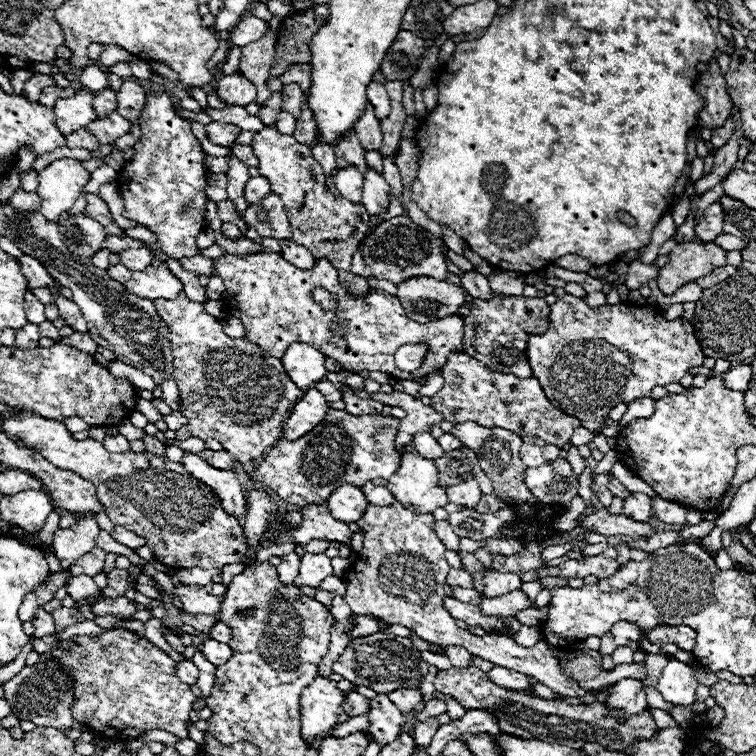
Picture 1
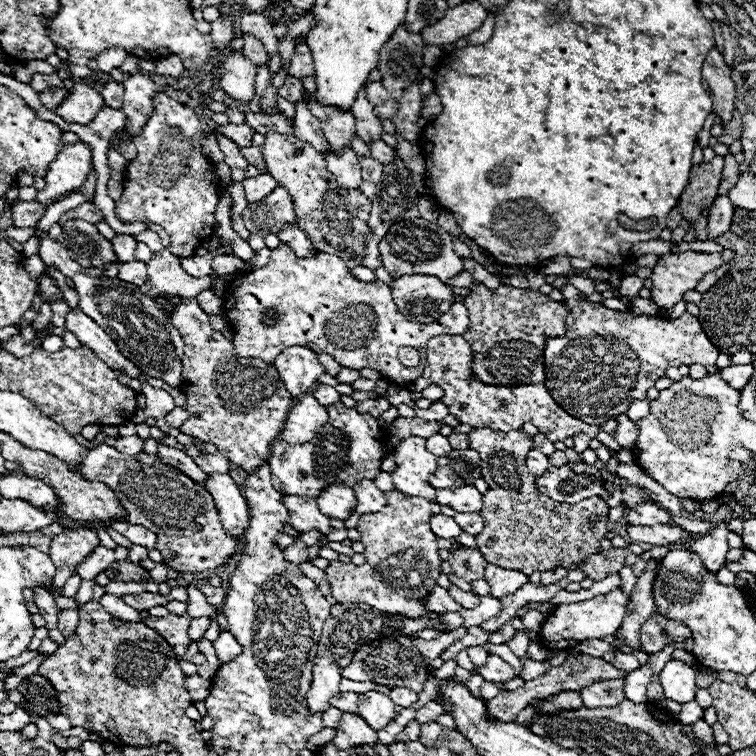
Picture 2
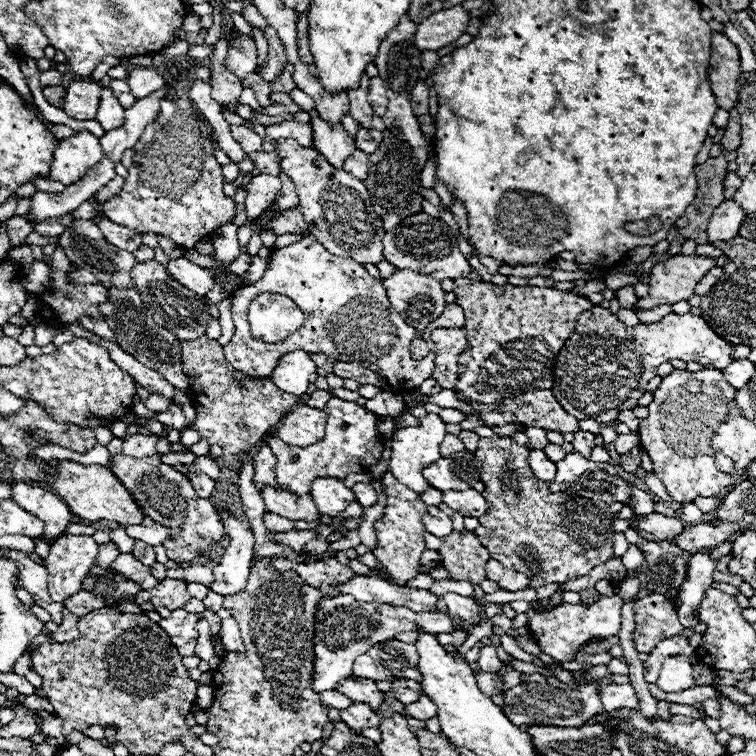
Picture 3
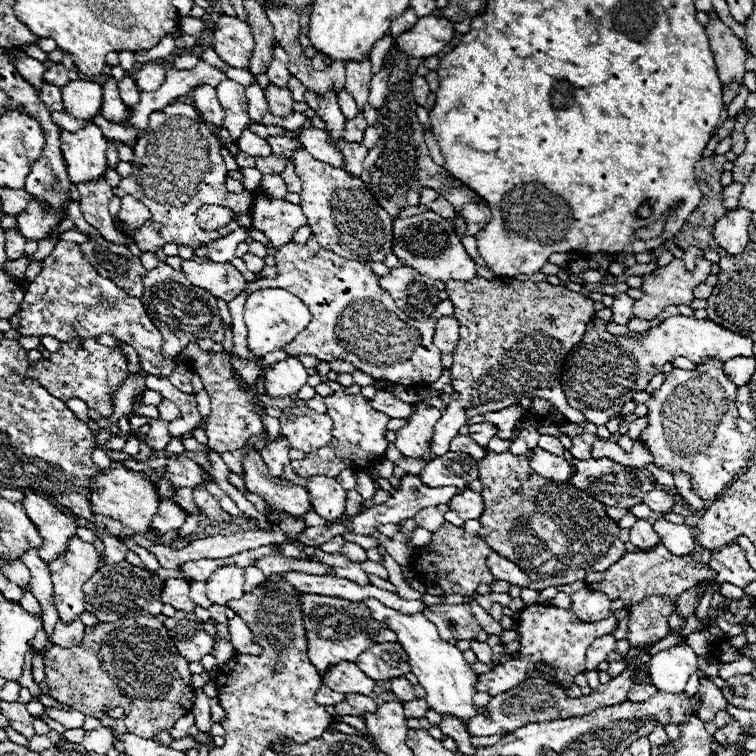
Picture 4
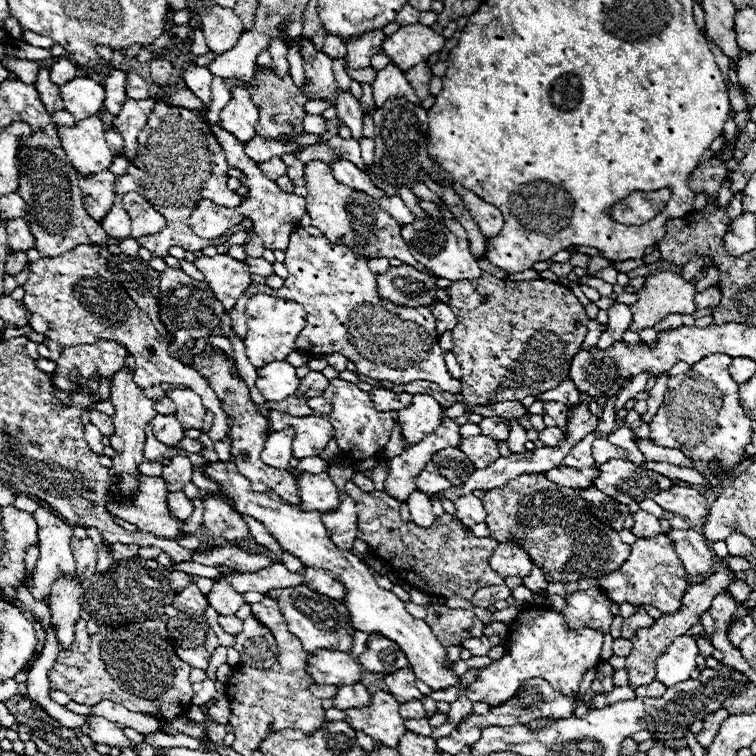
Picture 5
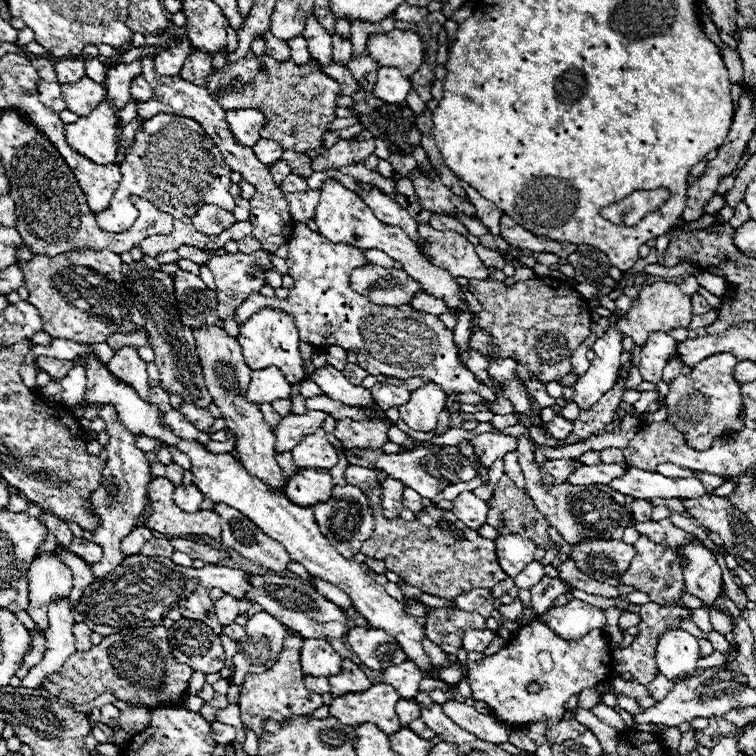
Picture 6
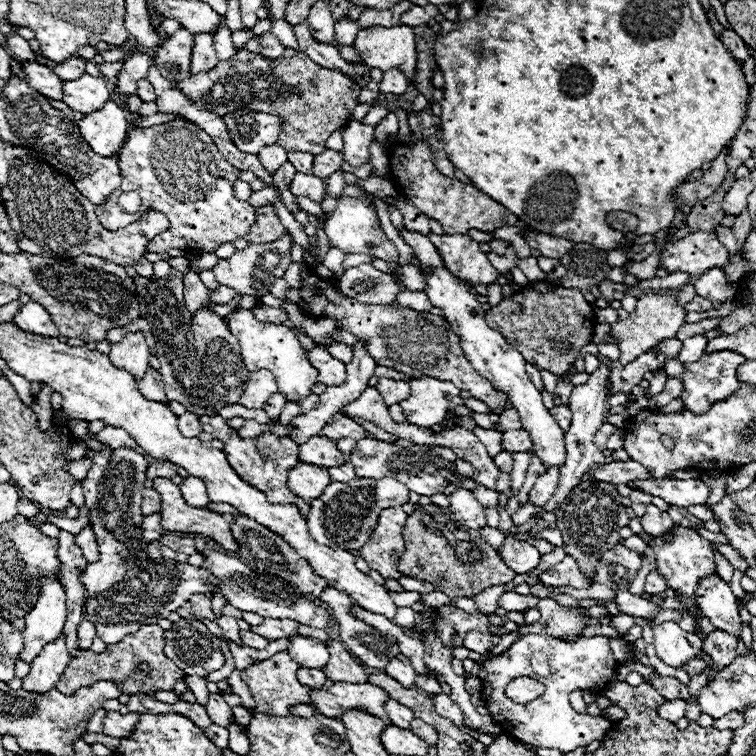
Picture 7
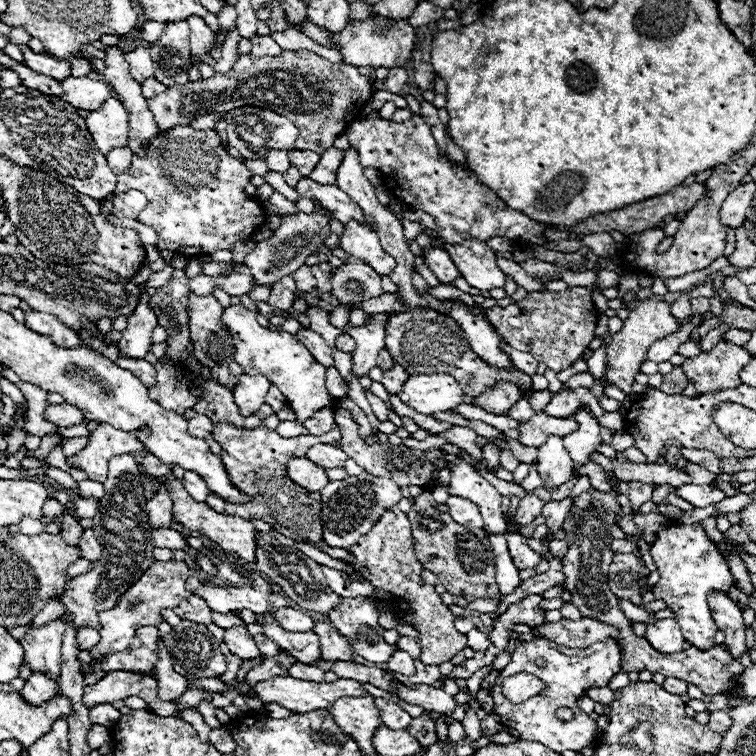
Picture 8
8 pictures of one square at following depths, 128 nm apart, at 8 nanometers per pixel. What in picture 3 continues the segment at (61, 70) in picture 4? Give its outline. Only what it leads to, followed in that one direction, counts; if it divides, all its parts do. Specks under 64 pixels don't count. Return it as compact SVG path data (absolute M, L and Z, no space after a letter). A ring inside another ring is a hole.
M58 70L40 72L40 84L42 86L46 86L46 84L62 84L62 78L64 78L64 74L58 72Z

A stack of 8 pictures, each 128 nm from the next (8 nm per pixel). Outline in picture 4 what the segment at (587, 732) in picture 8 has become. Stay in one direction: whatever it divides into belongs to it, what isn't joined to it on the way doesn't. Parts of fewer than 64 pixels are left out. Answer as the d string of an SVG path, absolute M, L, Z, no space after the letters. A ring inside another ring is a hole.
M542 604L526 606L520 612L520 620L516 626L518 642L520 642L520 656L512 658L504 664L496 664L490 672L478 674L476 692L486 692L490 696L508 692L510 688L514 688L516 684L526 680L528 672L540 672L536 668L538 662L544 662L544 664L556 668L556 674L552 676L554 680L574 684L574 678L584 672L586 648L596 638L614 632L614 628L616 628L614 614L610 614L608 618L604 618L600 622L580 622L572 610L564 610L564 608L556 608L556 606L542 606Z

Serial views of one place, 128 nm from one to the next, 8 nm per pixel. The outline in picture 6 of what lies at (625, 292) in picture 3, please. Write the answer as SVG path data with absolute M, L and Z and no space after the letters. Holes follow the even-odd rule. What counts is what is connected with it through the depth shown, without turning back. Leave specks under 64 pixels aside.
M610 324L608 330L594 342L592 350L596 352L596 360L592 360L590 368L586 370L586 374L576 382L574 386L574 396L572 396L572 402L578 404L580 410L590 410L612 386L614 386L614 380L616 380L616 372L618 372L618 366L620 366L620 342L622 342L622 332L616 330L616 324Z

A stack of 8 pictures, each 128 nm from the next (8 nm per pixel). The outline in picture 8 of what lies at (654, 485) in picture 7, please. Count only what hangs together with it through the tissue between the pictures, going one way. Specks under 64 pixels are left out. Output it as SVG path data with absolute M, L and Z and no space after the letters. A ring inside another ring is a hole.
M686 484L682 488L678 488L676 492L678 496L682 496L684 500L688 500L692 506L696 508L704 508L704 506L710 506L710 504L718 504L720 500L726 498L726 494L714 486L696 486L696 484Z

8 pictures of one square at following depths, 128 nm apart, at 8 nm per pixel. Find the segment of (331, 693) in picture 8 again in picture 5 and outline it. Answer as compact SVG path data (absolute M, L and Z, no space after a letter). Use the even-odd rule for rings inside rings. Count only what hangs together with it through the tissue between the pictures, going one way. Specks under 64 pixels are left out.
M380 690L372 694L370 706L344 710L344 720L350 724L350 728L360 730L390 748L396 748L402 732L406 732L398 706L398 700L390 692Z

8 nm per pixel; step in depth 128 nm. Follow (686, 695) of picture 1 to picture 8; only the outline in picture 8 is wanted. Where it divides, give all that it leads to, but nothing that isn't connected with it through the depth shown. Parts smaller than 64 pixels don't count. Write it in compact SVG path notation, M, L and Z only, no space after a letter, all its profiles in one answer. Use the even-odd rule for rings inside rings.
M664 618L654 624L646 624L646 636L644 636L654 650L662 654L674 654L680 652L684 646L682 630L674 618Z

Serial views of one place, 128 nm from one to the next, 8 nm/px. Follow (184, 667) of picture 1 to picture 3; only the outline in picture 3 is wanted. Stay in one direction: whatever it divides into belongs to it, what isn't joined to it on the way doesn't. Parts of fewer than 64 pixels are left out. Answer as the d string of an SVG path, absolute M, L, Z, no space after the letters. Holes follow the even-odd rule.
M198 686L198 696L196 696L196 704L202 708L210 708L212 704L212 686Z

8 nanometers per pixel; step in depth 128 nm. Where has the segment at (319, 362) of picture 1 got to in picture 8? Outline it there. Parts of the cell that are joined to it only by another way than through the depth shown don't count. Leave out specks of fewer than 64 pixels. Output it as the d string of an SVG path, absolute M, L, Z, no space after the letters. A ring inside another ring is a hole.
M238 376L238 384L232 388L232 398L244 418L258 412L258 408L264 404L268 388L270 382L264 376Z

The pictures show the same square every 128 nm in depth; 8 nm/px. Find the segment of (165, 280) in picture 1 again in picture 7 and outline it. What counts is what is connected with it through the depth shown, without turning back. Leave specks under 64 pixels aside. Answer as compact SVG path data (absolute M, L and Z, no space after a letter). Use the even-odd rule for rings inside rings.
M284 232L276 242L250 244L246 250L236 250L232 258L218 260L218 264L212 268L212 272L220 284L234 288L238 294L252 294L252 296L268 294L274 280L284 278L284 272L288 270L288 266L292 262L292 256L290 256L292 242L294 242L292 234Z

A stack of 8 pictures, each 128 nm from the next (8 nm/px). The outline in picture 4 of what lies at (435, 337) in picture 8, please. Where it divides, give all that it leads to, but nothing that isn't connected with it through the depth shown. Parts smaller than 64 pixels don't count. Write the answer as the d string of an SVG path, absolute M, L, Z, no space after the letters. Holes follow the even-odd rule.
M308 238L304 244L296 244L290 242L286 246L282 246L276 252L276 270L278 270L278 278L270 280L270 278L262 278L256 282L248 282L244 292L240 296L236 296L232 302L228 302L230 314L232 314L232 330L234 330L234 352L240 358L250 358L250 360L260 360L256 356L250 354L248 344L246 344L246 324L242 320L242 312L244 312L244 302L248 298L248 294L256 292L258 288L286 288L288 292L292 292L294 296L298 296L310 310L312 320L306 326L304 332L300 332L284 350L288 354L310 354L316 356L320 360L350 360L350 364L358 366L358 370L370 374L372 378L378 380L387 380L402 386L418 386L422 384L432 384L442 376L442 362L440 362L440 352L436 350L434 342L432 342L432 334L434 334L434 324L438 318L426 318L426 320L414 320L408 318L404 312L400 312L394 304L394 300L390 298L390 294L386 294L380 284L378 284L378 276L362 262L358 260L348 260L342 258L326 248L322 248L316 238Z

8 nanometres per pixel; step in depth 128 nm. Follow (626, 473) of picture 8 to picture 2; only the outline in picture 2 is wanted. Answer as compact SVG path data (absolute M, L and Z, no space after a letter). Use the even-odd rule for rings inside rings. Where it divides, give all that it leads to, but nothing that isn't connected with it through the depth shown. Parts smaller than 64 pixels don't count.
M532 448L532 450L528 452L528 456L526 456L526 464L528 464L530 474L534 474L534 476L542 476L542 474L550 468L548 458L546 458L540 450L536 450L536 448Z

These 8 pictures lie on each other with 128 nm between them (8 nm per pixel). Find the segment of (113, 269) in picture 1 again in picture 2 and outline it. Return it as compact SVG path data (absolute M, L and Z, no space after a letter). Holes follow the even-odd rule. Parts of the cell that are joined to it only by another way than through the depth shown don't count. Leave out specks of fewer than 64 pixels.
M122 262L118 268L118 278L136 286L142 286L148 280L148 272L146 272L146 262Z

